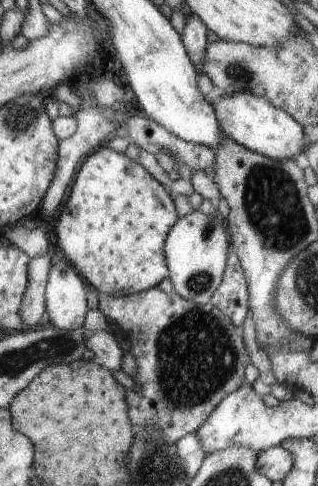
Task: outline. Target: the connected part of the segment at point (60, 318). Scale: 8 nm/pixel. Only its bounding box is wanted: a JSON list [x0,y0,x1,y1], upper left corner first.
[45,258,89,330]

